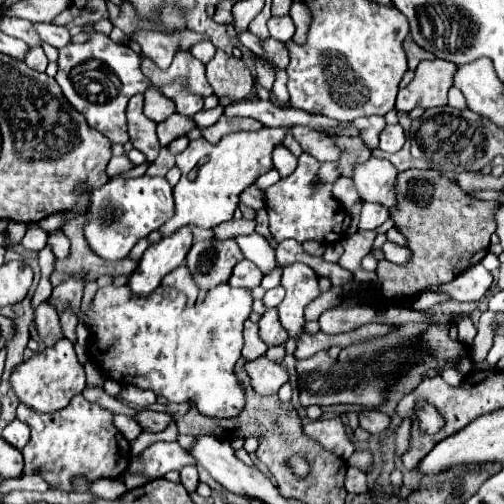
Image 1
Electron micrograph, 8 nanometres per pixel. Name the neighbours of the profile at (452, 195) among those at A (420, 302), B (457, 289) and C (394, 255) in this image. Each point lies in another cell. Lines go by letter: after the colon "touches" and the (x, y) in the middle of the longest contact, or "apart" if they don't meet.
A: touches (422, 292)
B: touches (457, 276)
C: touches (399, 264)

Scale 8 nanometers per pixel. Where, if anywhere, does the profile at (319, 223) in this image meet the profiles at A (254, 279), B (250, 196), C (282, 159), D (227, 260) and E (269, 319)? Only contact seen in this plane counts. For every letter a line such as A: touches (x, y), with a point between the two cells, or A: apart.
A: apart
B: touches (265, 199)
C: touches (292, 171)
D: apart
E: apart

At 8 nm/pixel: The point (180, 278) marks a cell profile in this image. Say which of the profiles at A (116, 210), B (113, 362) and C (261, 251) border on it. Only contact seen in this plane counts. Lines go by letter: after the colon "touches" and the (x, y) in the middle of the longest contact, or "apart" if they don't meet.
A: apart
B: touches (180, 290)
C: apart

